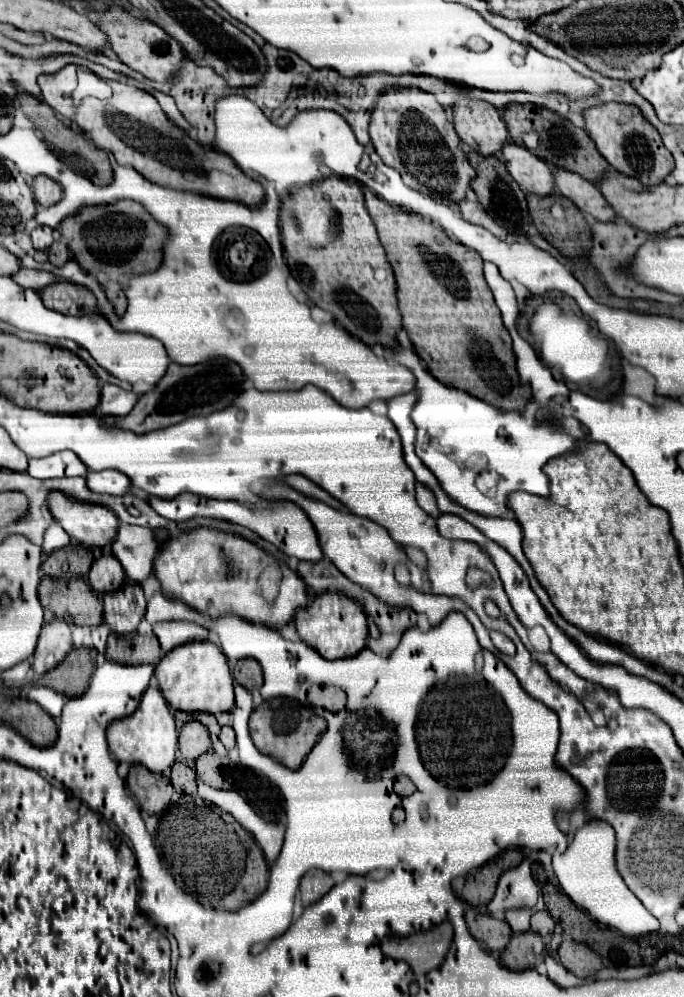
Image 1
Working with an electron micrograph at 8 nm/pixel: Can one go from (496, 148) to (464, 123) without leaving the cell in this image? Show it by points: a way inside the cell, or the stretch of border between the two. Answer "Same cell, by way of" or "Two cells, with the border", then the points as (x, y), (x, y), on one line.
Same cell, by way of (480, 133)

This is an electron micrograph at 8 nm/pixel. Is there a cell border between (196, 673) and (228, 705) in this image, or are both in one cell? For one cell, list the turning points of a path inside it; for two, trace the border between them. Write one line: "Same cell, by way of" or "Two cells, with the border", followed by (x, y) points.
Same cell, by way of (211, 691)

